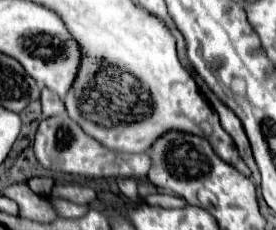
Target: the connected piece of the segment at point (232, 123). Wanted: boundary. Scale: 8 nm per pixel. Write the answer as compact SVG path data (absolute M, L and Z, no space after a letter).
M195 75L195 81L199 83L199 87L203 89L203 93L209 97L209 101L211 101L211 105L213 105L213 109L219 113L219 117L221 117L221 125L223 125L223 129L233 137L233 141L235 141L235 145L237 145L237 149L239 149L239 155L241 155L241 159L245 161L245 165L251 169L251 177L253 177L253 181L255 181L255 185L259 187L259 169L257 169L257 165L255 165L255 161L253 161L253 155L251 155L251 147L249 147L249 141L247 141L247 135L245 135L245 131L243 131L243 125L241 125L241 121L237 119L237 115L233 115L233 111L229 111L217 97L213 97L213 93L209 93L209 87L205 87L205 83Z

